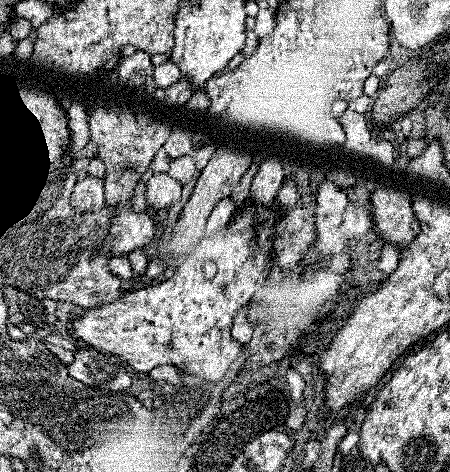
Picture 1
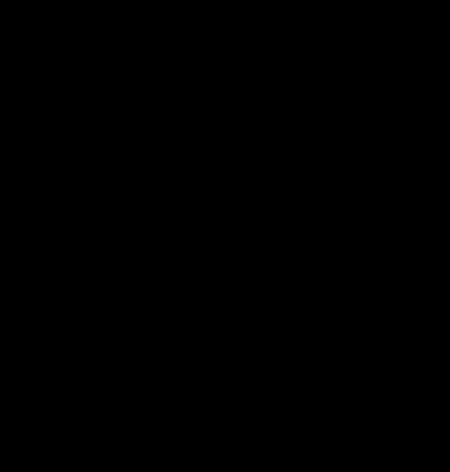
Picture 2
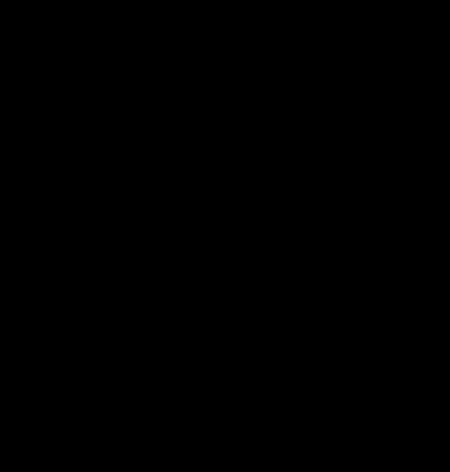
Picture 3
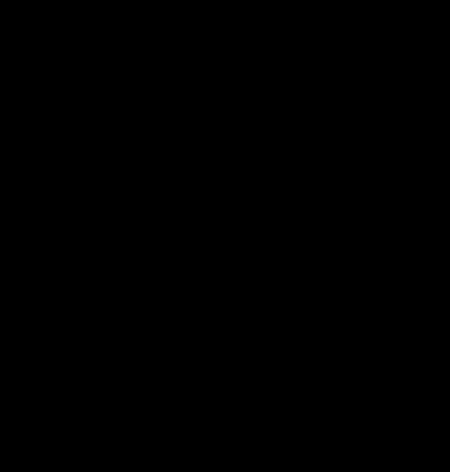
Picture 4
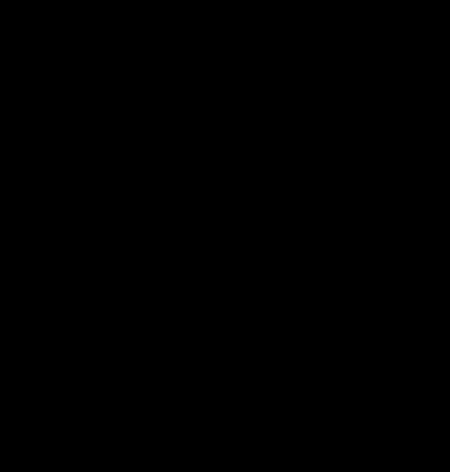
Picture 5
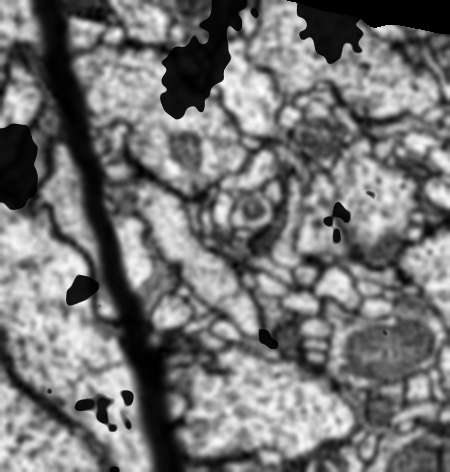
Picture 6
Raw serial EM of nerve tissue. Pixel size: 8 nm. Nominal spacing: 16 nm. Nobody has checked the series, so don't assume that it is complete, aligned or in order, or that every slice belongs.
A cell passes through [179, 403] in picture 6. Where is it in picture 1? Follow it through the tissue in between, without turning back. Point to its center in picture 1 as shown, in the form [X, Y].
[240, 329]

